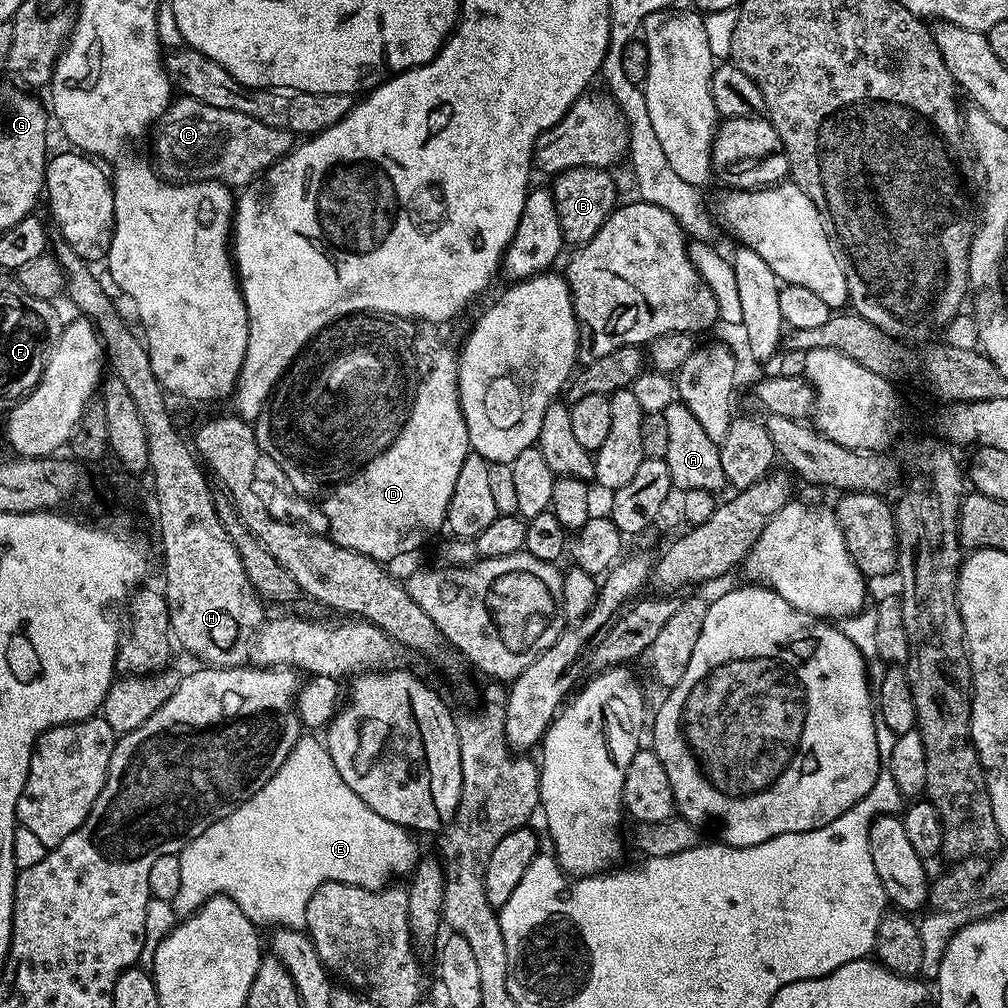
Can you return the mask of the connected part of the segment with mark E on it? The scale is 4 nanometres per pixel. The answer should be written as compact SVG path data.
M301 735L299 742L290 750L286 762L261 790L240 804L226 819L208 827L183 848L188 856L200 856L196 864L208 864L200 868L200 876L192 879L206 880L256 880L256 924L306 929L306 906L318 890L318 886L329 880L339 884L353 884L359 888L382 888L389 883L391 876L407 877L416 867L417 837L409 829L374 814L346 782L334 766L327 747L315 740L315 735Z

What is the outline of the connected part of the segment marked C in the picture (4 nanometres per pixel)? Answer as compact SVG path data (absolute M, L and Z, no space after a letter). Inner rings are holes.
M186 95L173 99L156 121L154 136L155 132L154 164L160 175L169 182L218 180L221 184L229 186L243 186L249 184L272 164L278 163L294 147L294 136L291 132L266 126L266 122L258 122L258 118L250 118L238 110L218 110L218 106L206 106L206 102L198 102L193 96Z

